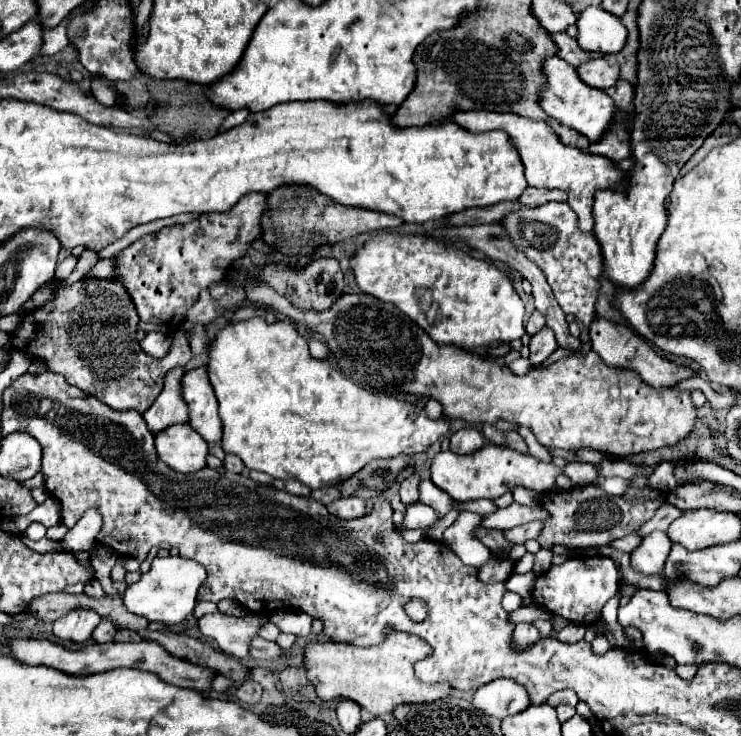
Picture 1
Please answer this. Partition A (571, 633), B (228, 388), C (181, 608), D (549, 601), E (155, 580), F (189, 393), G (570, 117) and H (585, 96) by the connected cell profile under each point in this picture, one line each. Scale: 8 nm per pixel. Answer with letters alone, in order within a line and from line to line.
A
B
C E
D
F
G H

